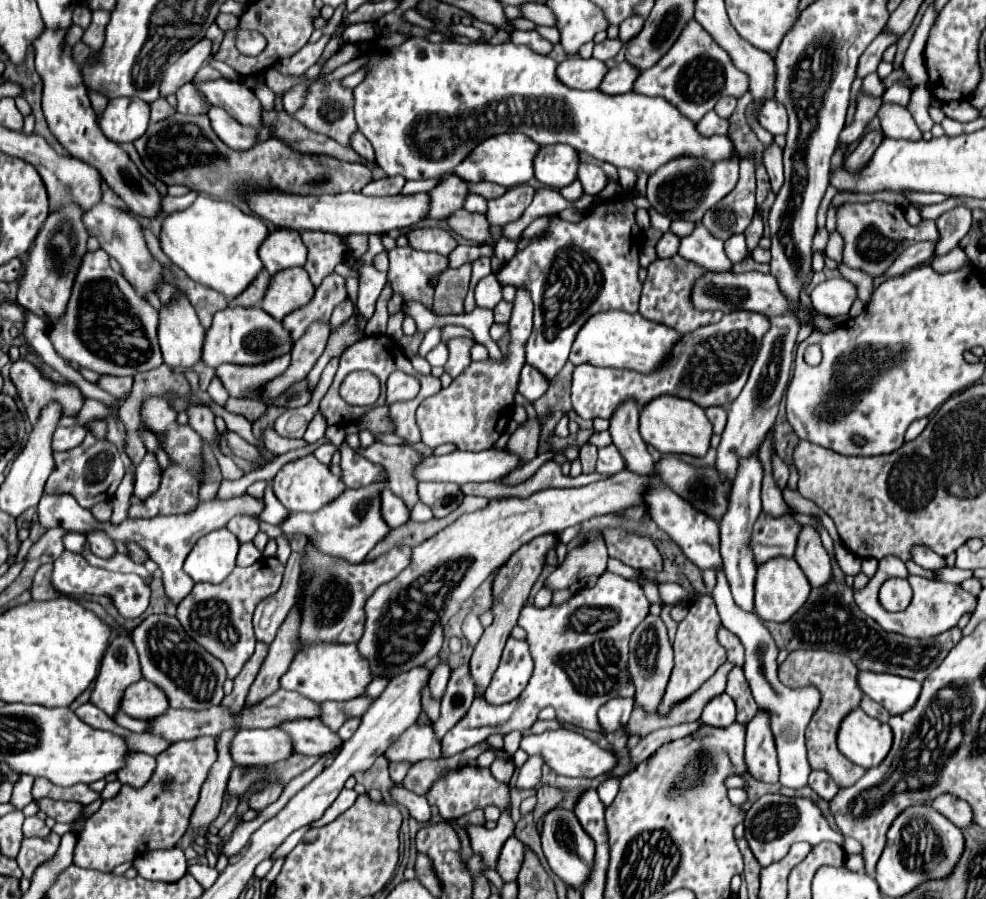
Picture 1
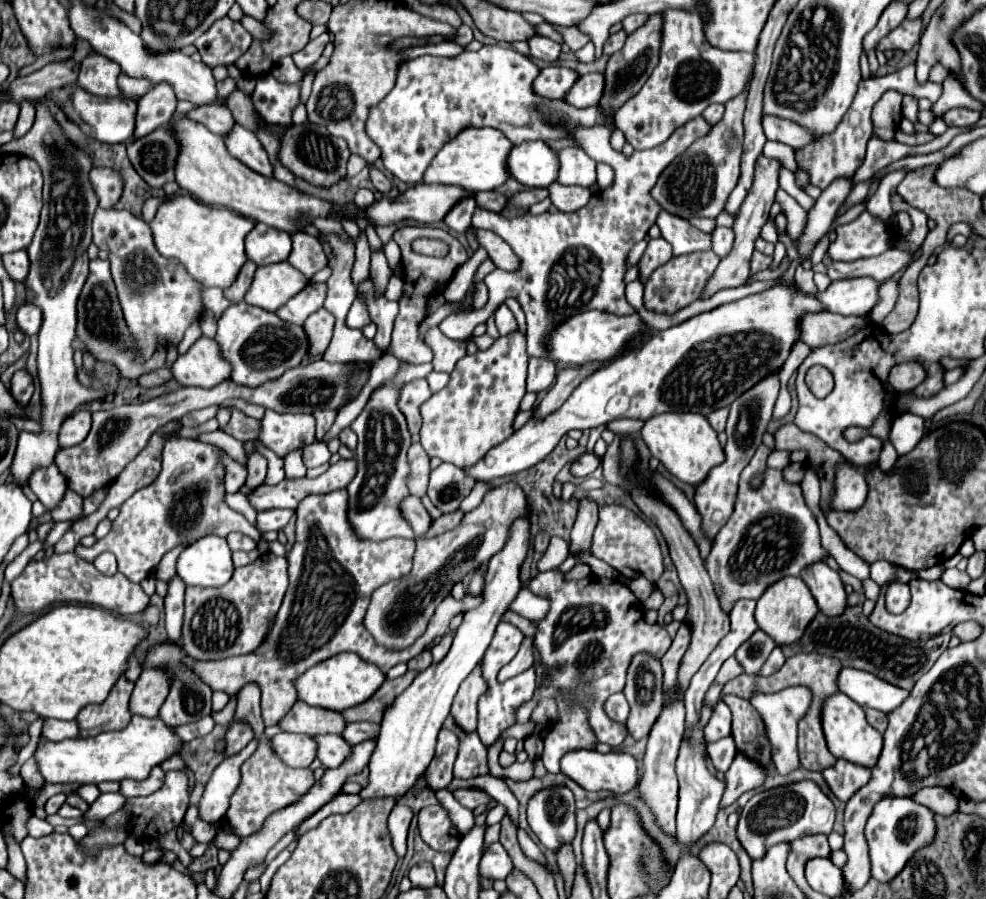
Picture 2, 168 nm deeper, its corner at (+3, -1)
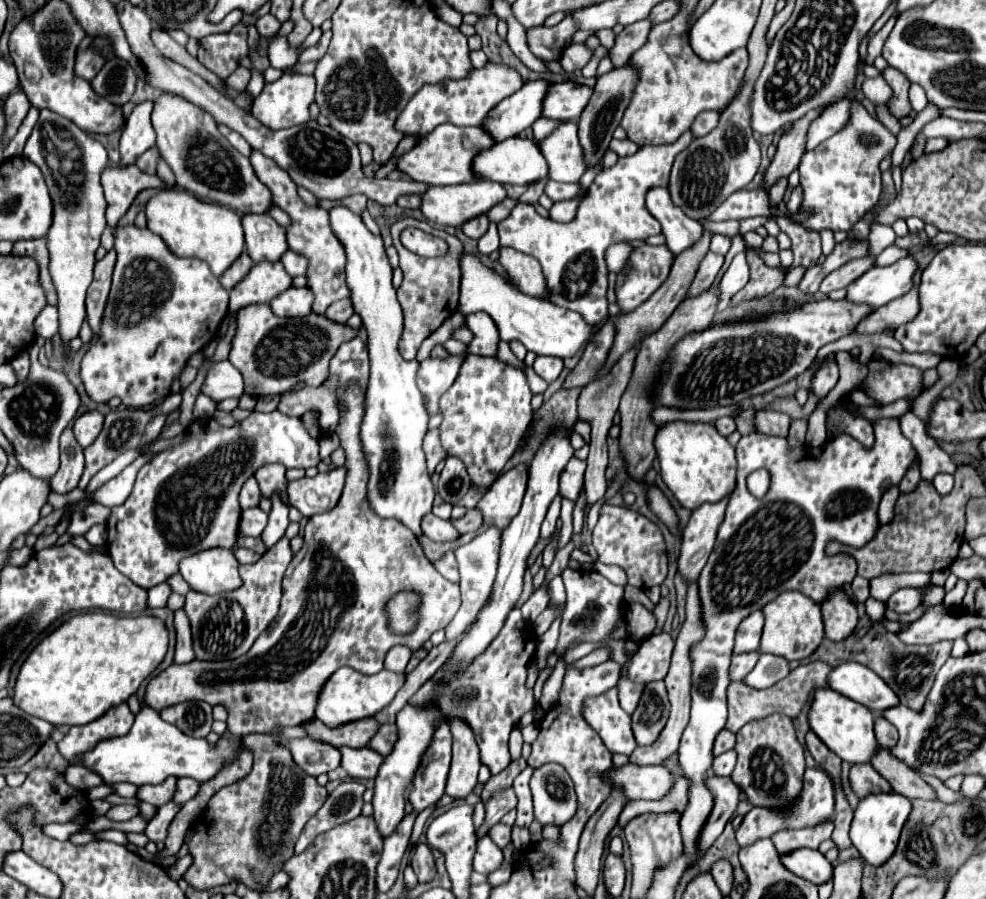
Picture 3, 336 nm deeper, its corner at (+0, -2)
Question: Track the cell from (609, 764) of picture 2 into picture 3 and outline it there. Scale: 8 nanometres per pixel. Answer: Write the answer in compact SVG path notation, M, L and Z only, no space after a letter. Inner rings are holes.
M623 765L609 773L613 781L613 789L621 787L631 799L663 799L669 795L675 783L675 775L659 765L659 767L639 767L639 765Z

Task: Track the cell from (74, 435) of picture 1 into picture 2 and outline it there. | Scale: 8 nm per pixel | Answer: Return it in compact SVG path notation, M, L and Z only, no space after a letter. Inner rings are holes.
M80 410L70 414L60 428L60 436L58 436L60 448L70 448L80 444L88 436L88 432L90 432L90 412Z

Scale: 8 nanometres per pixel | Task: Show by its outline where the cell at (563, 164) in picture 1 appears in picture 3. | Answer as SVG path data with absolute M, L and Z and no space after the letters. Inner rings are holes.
M511 137L501 143L491 145L491 149L483 149L483 153L475 155L475 173L479 177L497 181L503 185L531 185L543 177L547 177L547 163L539 151L539 145L533 143L531 139L521 139L521 137Z

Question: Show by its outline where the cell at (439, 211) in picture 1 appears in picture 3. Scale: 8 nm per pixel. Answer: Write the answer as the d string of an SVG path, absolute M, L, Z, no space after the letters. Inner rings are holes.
M481 215L481 217L475 217L475 219L467 221L467 223L463 223L461 229L463 229L463 233L465 233L467 237L471 237L471 239L479 239L479 237L485 235L487 225L489 225L487 215Z

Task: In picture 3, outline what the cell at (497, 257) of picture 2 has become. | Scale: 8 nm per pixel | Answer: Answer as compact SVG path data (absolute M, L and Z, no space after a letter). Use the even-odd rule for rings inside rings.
M501 249L499 263L505 267L511 281L523 293L533 295L537 299L547 299L547 283L543 281L543 271L539 261L515 249Z

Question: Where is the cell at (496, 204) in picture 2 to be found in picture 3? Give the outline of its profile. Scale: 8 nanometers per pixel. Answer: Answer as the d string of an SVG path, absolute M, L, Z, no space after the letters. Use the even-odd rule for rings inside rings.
M507 197L503 203L499 203L499 205L495 205L489 213L487 213L487 217L489 217L489 221L495 221L495 223L499 223L499 221L503 221L509 213L511 213L511 209L517 205L517 199L511 199L511 197Z

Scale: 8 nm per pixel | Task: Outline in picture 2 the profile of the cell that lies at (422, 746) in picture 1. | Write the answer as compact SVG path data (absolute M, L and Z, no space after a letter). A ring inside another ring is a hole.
M528 516L522 520L516 520L512 524L510 538L502 552L498 552L488 562L488 574L484 584L484 602L468 610L464 614L464 622L460 624L452 648L446 654L446 658L438 664L432 664L424 672L420 672L414 682L392 702L392 708L386 710L384 720L380 724L380 736L376 750L370 758L370 784L360 790L362 798L374 798L374 796L402 796L416 778L428 768L434 756L436 748L436 736L442 728L442 722L446 720L452 700L458 692L460 682L474 670L474 666L482 660L484 652L490 646L490 640L494 636L494 630L500 622L500 616L506 612L510 602L516 598L520 590L520 578L518 570L520 564L526 558L528 550Z

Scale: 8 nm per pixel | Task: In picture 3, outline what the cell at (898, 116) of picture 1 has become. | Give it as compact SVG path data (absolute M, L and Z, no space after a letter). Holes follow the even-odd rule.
M883 75L873 77L873 79L865 79L863 85L861 85L861 89L863 89L865 97L871 99L873 103L885 105L889 101L889 97L891 97L891 87L885 83Z

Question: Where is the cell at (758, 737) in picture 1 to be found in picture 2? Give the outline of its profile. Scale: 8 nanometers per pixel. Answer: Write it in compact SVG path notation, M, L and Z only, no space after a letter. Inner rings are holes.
M738 752L730 770L726 772L726 792L722 796L722 806L732 804L740 794L748 790L762 786L766 778L768 778L768 768L764 764L756 764L756 760Z

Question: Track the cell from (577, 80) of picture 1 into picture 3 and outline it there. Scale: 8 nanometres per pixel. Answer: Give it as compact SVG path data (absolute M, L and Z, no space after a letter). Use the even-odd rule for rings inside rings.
M543 79L525 83L523 89L495 105L495 111L487 117L487 125L481 125L481 129L493 133L491 137L495 137L497 143L519 135L539 119L547 87L549 83Z

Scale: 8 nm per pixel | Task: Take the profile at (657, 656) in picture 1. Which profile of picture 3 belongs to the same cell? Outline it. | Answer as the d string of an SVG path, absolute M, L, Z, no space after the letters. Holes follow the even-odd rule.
M663 681L645 685L643 697L633 713L633 733L637 745L651 745L657 741L669 717L669 699Z

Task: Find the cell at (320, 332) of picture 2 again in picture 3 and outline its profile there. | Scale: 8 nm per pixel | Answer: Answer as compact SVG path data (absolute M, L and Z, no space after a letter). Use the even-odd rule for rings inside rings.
M345 299L345 301L335 301L329 305L327 313L325 313L329 319L333 321L339 321L339 323L345 323L351 315L353 315L353 309L351 309L351 299Z

